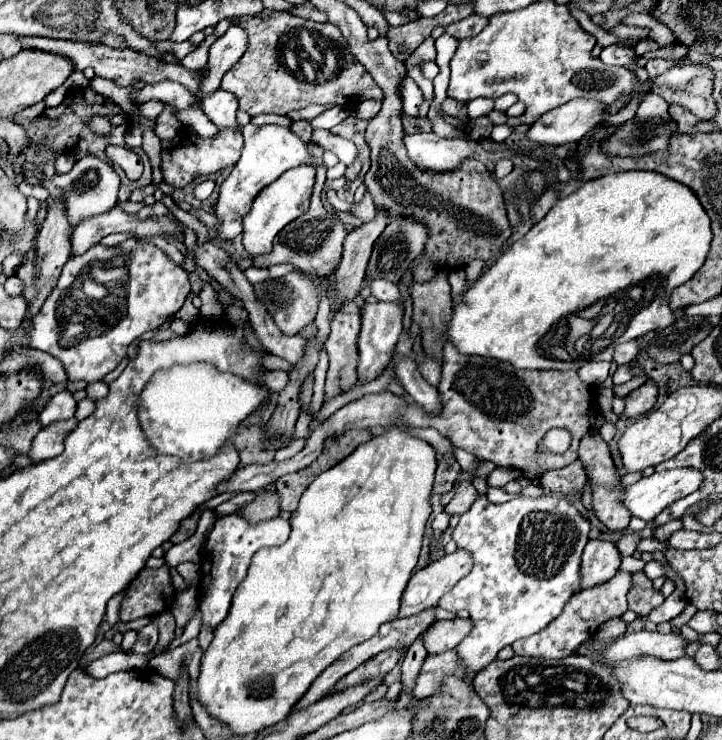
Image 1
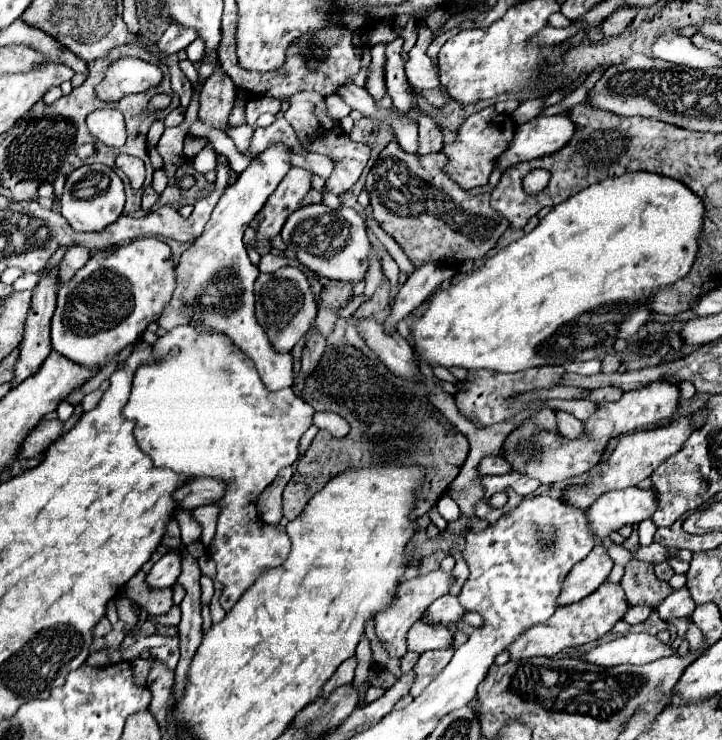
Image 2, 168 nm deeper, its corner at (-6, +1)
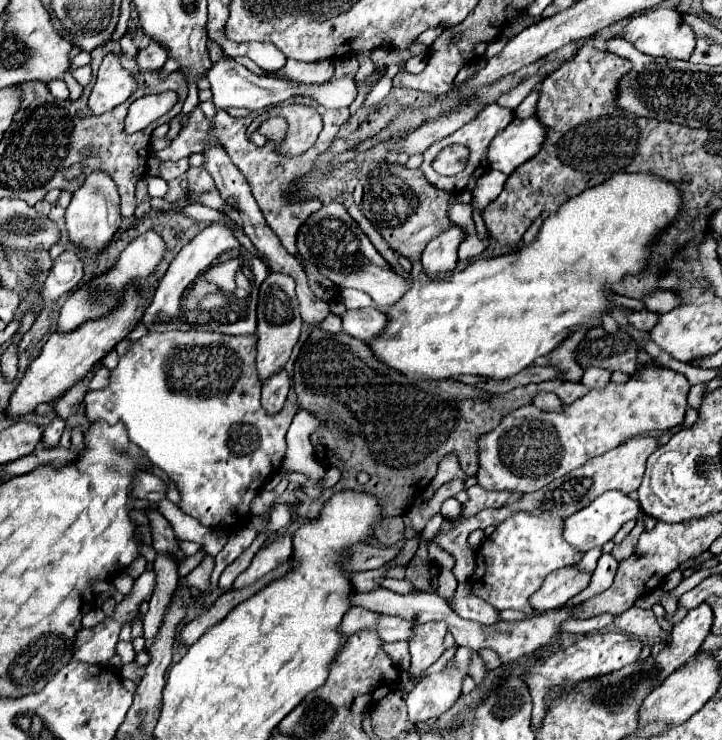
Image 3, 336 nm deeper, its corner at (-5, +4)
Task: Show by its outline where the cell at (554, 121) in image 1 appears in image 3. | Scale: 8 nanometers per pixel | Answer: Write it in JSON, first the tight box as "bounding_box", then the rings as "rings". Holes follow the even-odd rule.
{"bounding_box":[487,116,545,174],"rings":[[[531,116],[531,118],[513,118],[503,132],[499,132],[487,152],[489,166],[501,170],[503,174],[511,174],[521,162],[533,158],[545,140],[545,126]]]}

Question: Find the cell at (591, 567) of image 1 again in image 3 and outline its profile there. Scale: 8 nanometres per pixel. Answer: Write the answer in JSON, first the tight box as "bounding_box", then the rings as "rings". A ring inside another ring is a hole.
{"bounding_box":[529,566,591,610],"rings":[[[575,566],[569,568],[559,568],[557,572],[551,572],[541,588],[529,598],[531,608],[535,610],[555,610],[563,606],[569,598],[579,594],[587,584],[591,582],[591,574],[579,572]]]}

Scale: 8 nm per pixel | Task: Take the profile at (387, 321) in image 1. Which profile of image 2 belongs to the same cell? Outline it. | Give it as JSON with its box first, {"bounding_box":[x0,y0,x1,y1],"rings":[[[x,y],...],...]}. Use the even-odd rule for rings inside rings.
{"bounding_box":[382,263,454,335],"rings":[[[426,263],[420,269],[416,269],[408,281],[400,287],[392,307],[390,307],[390,315],[386,317],[386,321],[382,323],[384,331],[388,335],[396,333],[396,325],[410,315],[444,279],[452,279],[454,271],[446,269],[446,267],[438,267],[438,263]]]}

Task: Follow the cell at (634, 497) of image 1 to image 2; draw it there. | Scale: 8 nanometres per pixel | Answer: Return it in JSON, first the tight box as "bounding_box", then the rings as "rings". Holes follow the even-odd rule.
{"bounding_box":[586,487,658,539],"rings":[[[628,487],[620,491],[610,491],[600,495],[586,511],[590,527],[598,539],[608,537],[612,531],[618,531],[624,523],[638,525],[644,519],[650,519],[658,509],[658,499],[654,489]]]}

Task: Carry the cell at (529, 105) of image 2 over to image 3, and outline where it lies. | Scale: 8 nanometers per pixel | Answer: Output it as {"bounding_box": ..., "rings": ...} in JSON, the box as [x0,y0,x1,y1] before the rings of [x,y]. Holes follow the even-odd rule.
{"bounding_box":[515,90,539,118],"rings":[[[533,90],[517,108],[515,108],[515,116],[517,118],[529,118],[529,116],[535,116],[535,104],[539,100],[539,92]]]}

